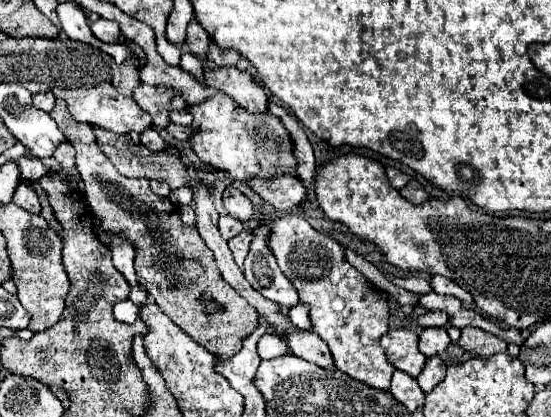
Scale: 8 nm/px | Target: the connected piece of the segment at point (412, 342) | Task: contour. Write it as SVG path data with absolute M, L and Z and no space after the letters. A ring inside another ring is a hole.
M410 329L388 331L382 337L382 347L386 349L388 361L410 377L418 377L426 365L426 357L418 351L418 335Z

